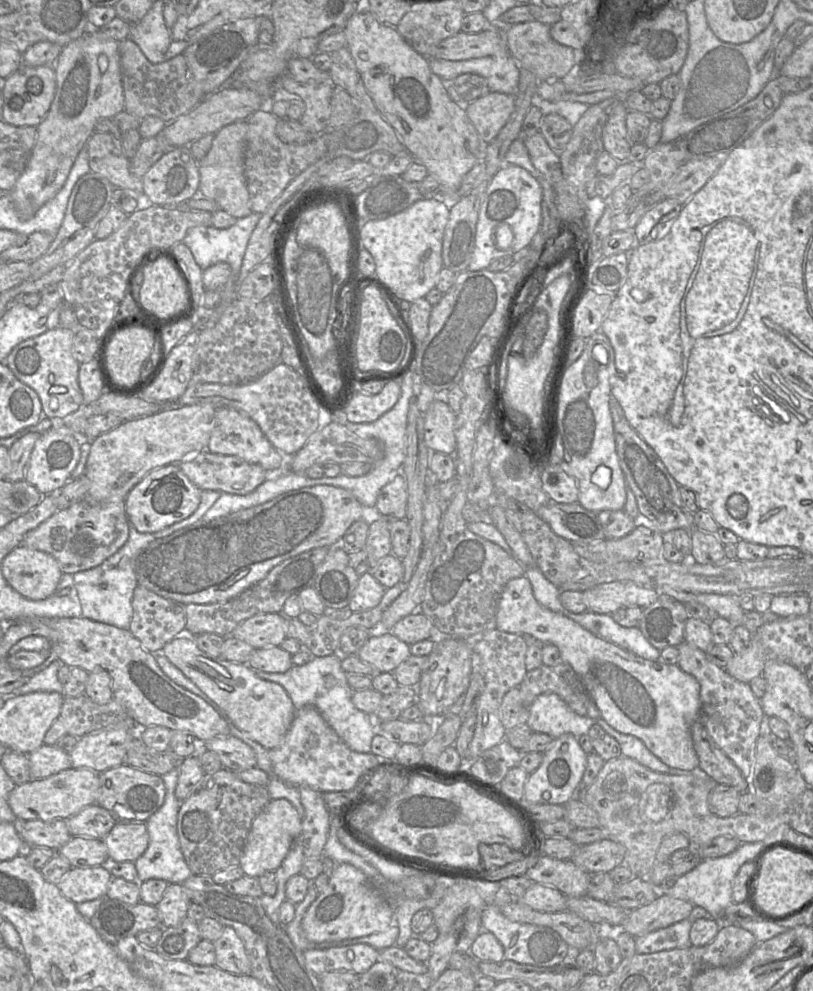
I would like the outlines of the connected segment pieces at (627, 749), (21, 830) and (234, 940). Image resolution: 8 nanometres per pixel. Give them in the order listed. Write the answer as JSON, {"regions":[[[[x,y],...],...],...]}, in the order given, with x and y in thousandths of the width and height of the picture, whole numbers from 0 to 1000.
{"regions":[[[[740,724],[733,727],[733,731],[736,731],[740,736],[744,737],[745,740],[759,747],[764,754],[765,763],[777,765],[787,771],[807,779],[820,781],[847,780],[839,777],[825,776],[809,764],[807,764],[786,745],[779,742],[760,739],[754,734],[752,734]]],[[[70,826],[65,828],[26,828],[21,832],[21,840],[28,849],[41,855],[59,855],[73,858],[87,847],[81,828]]],[[[276,934],[273,943],[262,951],[266,961],[264,975],[290,984],[306,984],[309,970],[292,940]]]]}

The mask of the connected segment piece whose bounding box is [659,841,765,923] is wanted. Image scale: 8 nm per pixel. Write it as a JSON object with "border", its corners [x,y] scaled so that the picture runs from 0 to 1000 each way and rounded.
{"border":[[[941,849],[911,851],[904,859],[893,864],[865,867],[854,877],[834,885],[827,895],[822,895],[818,888],[811,894],[818,898],[818,902],[865,915],[873,921],[875,926],[891,931],[891,917],[902,911],[902,888],[910,875],[924,869],[940,851]]]}

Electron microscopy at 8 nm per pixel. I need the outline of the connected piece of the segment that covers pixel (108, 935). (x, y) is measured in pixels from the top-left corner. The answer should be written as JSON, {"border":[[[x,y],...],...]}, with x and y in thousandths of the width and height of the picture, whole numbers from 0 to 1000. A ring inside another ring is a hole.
{"border":[[[133,906],[128,907],[109,930],[137,954],[143,954],[154,946],[169,945],[175,939],[198,934],[191,914],[176,910],[156,912]]]}

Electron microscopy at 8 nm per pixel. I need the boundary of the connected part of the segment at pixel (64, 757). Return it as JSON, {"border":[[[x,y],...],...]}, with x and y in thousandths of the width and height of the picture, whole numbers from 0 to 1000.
{"border":[[[53,751],[33,763],[38,787],[59,785],[77,777],[89,775],[85,761],[68,752],[59,753]]]}

